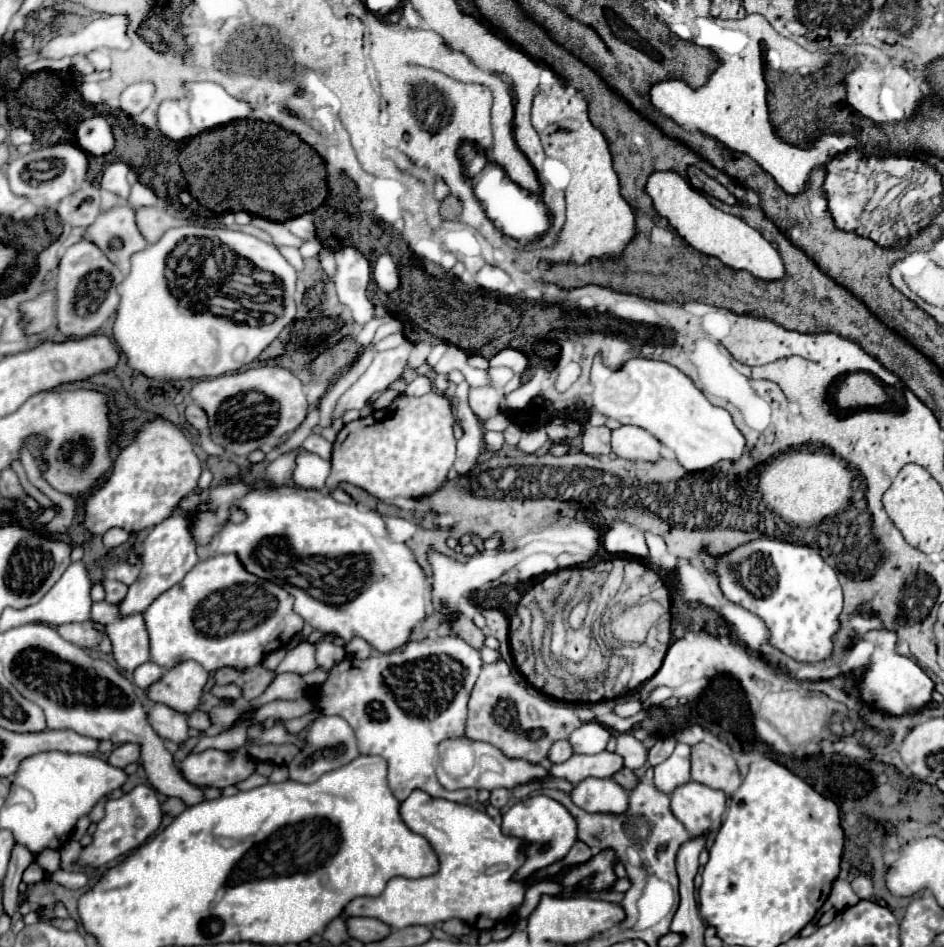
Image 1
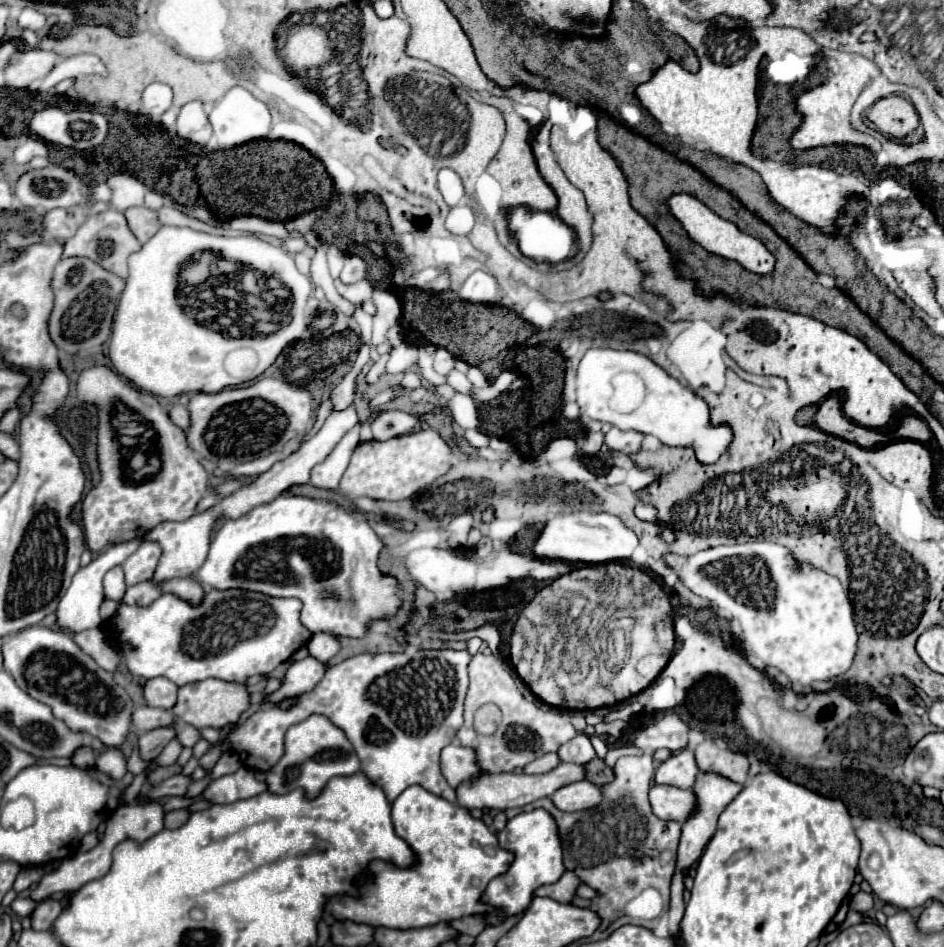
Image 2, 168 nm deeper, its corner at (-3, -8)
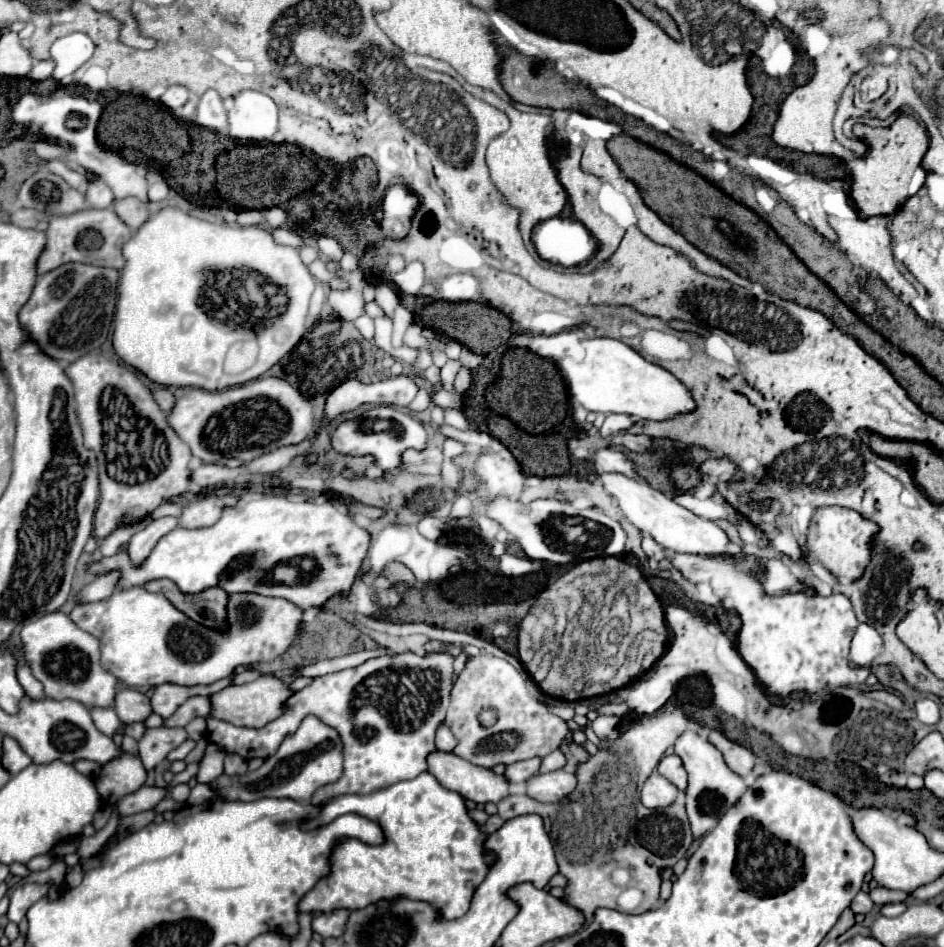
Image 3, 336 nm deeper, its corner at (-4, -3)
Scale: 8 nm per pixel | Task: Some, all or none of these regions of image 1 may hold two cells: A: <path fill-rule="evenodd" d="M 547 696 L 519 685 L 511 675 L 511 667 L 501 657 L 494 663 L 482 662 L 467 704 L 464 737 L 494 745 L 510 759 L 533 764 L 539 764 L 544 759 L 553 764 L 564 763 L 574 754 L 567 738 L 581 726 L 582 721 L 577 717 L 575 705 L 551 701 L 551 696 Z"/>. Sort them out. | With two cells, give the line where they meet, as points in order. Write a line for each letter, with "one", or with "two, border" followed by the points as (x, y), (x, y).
A: two, border (566, 740), (557, 740), (548, 749), (546, 758)

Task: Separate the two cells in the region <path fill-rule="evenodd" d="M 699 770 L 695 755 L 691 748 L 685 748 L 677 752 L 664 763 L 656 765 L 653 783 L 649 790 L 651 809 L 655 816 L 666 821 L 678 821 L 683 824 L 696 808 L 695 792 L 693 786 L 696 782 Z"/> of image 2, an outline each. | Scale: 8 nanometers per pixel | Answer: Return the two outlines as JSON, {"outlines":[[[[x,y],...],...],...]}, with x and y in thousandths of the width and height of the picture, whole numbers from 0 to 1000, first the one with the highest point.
{"outlines":[[[[732,790],[717,794],[703,806],[695,808],[692,827],[719,833],[732,833],[740,813]]],[[[691,827],[688,845],[694,862],[706,867],[718,867],[721,870],[735,860],[737,853],[734,832],[719,833]]]]}

